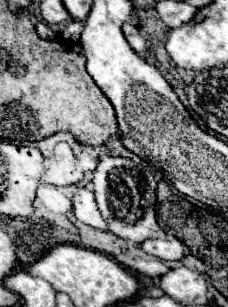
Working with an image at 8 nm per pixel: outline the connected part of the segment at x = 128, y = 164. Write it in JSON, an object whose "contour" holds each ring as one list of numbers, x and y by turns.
{"contour":[[104,157,94,171,94,193,98,209,110,231,122,239,142,243,146,239,164,239,166,233,156,221,156,175,154,167,126,157]]}

